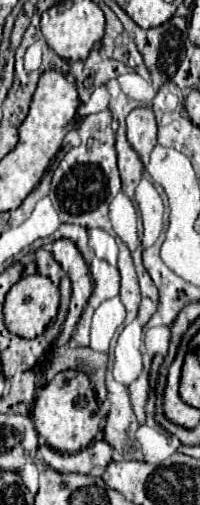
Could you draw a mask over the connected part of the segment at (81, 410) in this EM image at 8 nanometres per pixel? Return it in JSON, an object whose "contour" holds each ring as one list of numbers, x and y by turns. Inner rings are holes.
{"contour":[[64,370,64,372,58,372,52,380,48,380,42,388,38,388,36,400,32,406,32,422,36,426,38,436,58,452,74,454,86,448,98,434,100,422,102,422,94,386,88,374,80,370]]}

